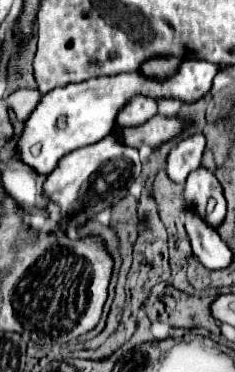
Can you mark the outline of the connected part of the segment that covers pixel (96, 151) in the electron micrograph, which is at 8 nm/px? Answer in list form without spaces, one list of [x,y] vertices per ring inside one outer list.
[[[111,133],[93,145],[87,145],[61,157],[57,167],[47,175],[43,183],[43,193],[45,197],[51,199],[51,203],[65,211],[67,219],[75,221],[79,229],[103,209],[117,205],[127,195],[129,185],[139,175],[141,175],[139,151],[121,145],[117,135]]]

